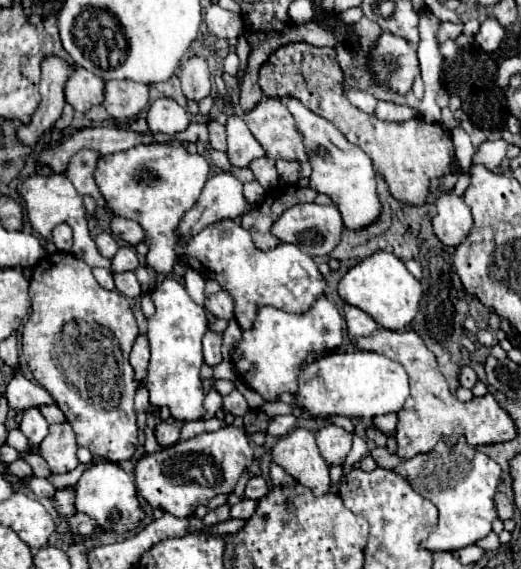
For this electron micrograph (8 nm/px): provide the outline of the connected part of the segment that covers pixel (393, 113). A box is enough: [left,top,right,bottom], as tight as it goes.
[375,101,417,121]

